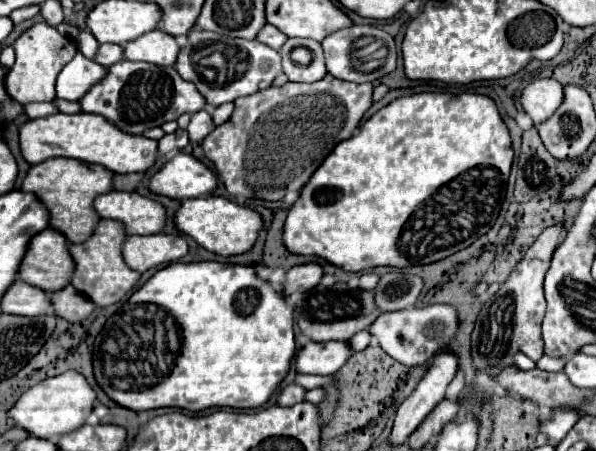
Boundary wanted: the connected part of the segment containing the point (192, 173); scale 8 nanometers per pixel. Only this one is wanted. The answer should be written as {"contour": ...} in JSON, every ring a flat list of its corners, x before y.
{"contour":[[181,153,169,159,151,179,149,189,157,195,167,195,171,199,193,199,211,195,217,189,219,177,205,163,193,155]]}

